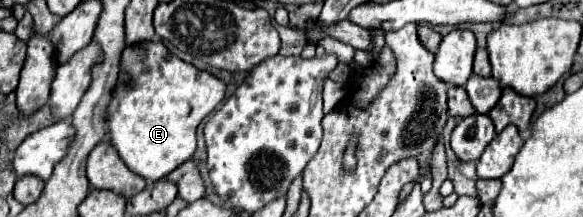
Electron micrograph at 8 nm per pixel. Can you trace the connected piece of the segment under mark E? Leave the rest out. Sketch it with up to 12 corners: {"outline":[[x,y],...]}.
{"outline":[[160,40],[122,50],[108,136],[160,180],[196,150],[224,82]]}

